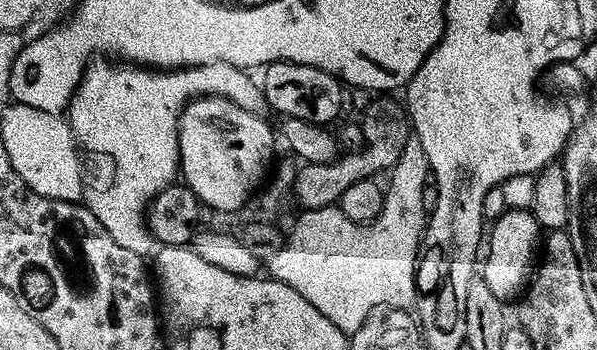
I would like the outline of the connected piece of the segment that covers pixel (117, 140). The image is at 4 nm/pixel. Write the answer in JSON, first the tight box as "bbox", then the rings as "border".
{"bbox":[66,61,262,258],"border":[[[221,61],[180,67],[175,71],[153,71],[148,67],[115,69],[112,65],[95,65],[85,72],[66,110],[66,120],[72,127],[77,146],[87,156],[89,153],[96,164],[96,170],[87,178],[82,197],[98,223],[106,227],[114,243],[122,243],[126,251],[134,251],[138,256],[147,258],[153,252],[154,238],[147,227],[146,214],[152,199],[177,180],[181,168],[179,123],[185,105],[205,95],[219,95],[244,109],[256,111],[262,105],[262,89],[248,78],[249,74],[239,65],[227,65]]]}

